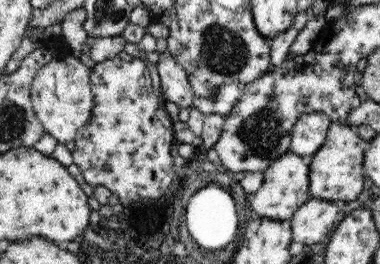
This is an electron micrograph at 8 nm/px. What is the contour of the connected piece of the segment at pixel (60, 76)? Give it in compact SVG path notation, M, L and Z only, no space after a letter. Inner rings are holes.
M70 54L54 59L48 64L44 64L36 73L31 84L32 108L36 113L37 119L44 125L44 128L60 143L75 140L76 133L82 128L88 120L94 106L94 95L91 91L91 68L84 65L79 58Z

